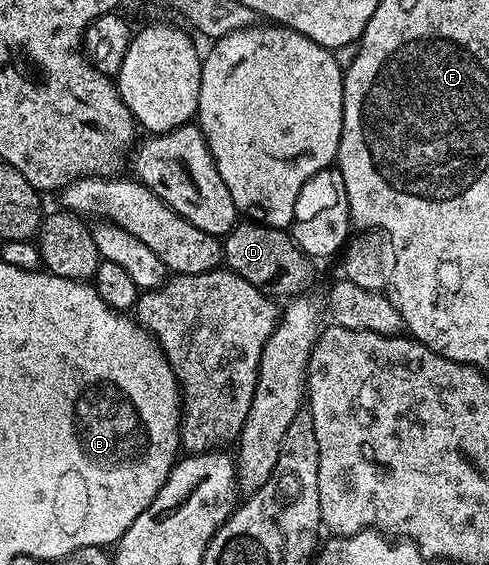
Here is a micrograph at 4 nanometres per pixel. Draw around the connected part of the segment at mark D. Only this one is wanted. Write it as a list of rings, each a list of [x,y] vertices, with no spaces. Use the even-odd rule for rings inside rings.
[[[239,222],[222,237],[222,263],[232,272],[236,272],[245,282],[257,286],[262,292],[272,298],[293,298],[304,293],[311,282],[312,257],[306,256],[291,239],[290,231],[281,228],[271,228],[267,224],[254,222]]]

